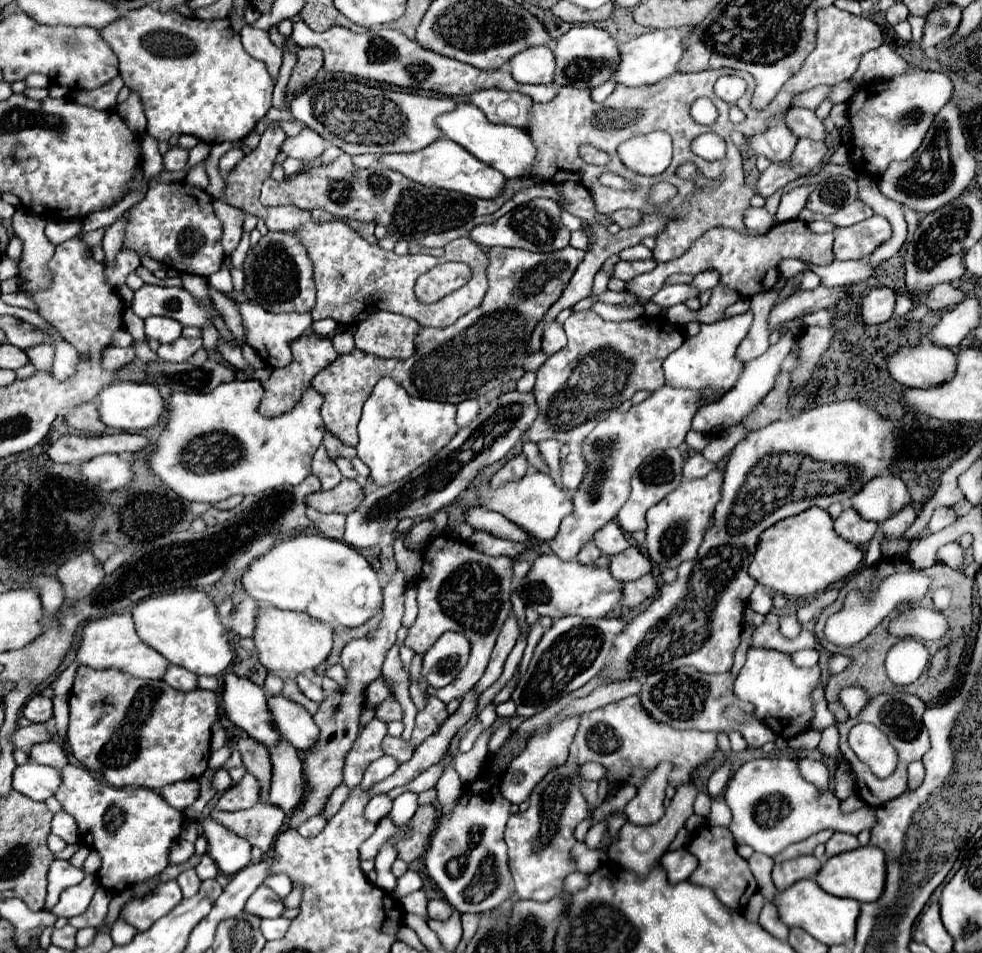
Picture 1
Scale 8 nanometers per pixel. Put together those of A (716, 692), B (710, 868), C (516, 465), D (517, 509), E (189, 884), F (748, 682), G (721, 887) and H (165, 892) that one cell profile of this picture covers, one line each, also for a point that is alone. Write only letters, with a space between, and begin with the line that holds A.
A
B G
C
D
E
F
H

